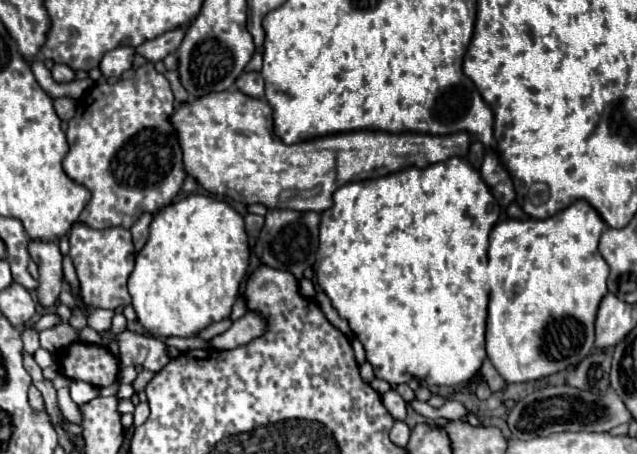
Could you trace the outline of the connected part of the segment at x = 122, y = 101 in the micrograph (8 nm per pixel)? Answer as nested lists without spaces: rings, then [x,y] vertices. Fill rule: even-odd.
[[[145,63],[137,69],[133,79],[123,79],[117,83],[97,83],[83,99],[79,99],[77,115],[69,121],[67,141],[69,153],[63,159],[65,173],[79,185],[91,191],[91,199],[79,215],[79,223],[91,229],[107,229],[107,227],[131,227],[141,213],[157,213],[161,207],[169,205],[181,183],[185,179],[185,169],[181,163],[181,149],[177,143],[177,135],[173,125],[169,123],[169,115],[173,113],[175,99],[165,75],[157,73],[153,63]]]

